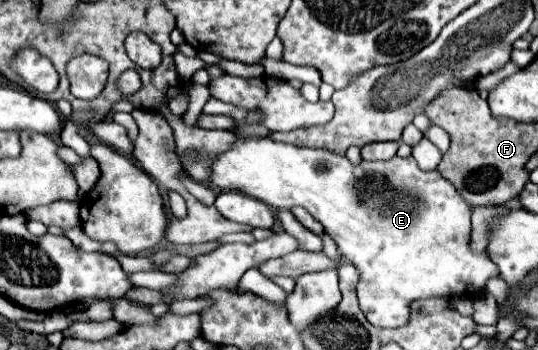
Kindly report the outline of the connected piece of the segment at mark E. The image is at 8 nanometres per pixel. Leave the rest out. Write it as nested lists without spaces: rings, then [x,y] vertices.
[[[237,136],[233,148],[213,162],[211,184],[223,190],[239,190],[277,210],[303,206],[323,224],[325,232],[335,240],[339,254],[359,270],[359,308],[365,318],[379,328],[399,328],[407,324],[409,304],[413,300],[425,296],[449,296],[451,292],[479,294],[485,288],[485,282],[499,274],[487,254],[473,254],[469,248],[471,206],[437,170],[421,170],[413,156],[393,156],[391,160],[361,160],[361,164],[349,164],[347,156],[329,150],[297,148],[255,136]]]

